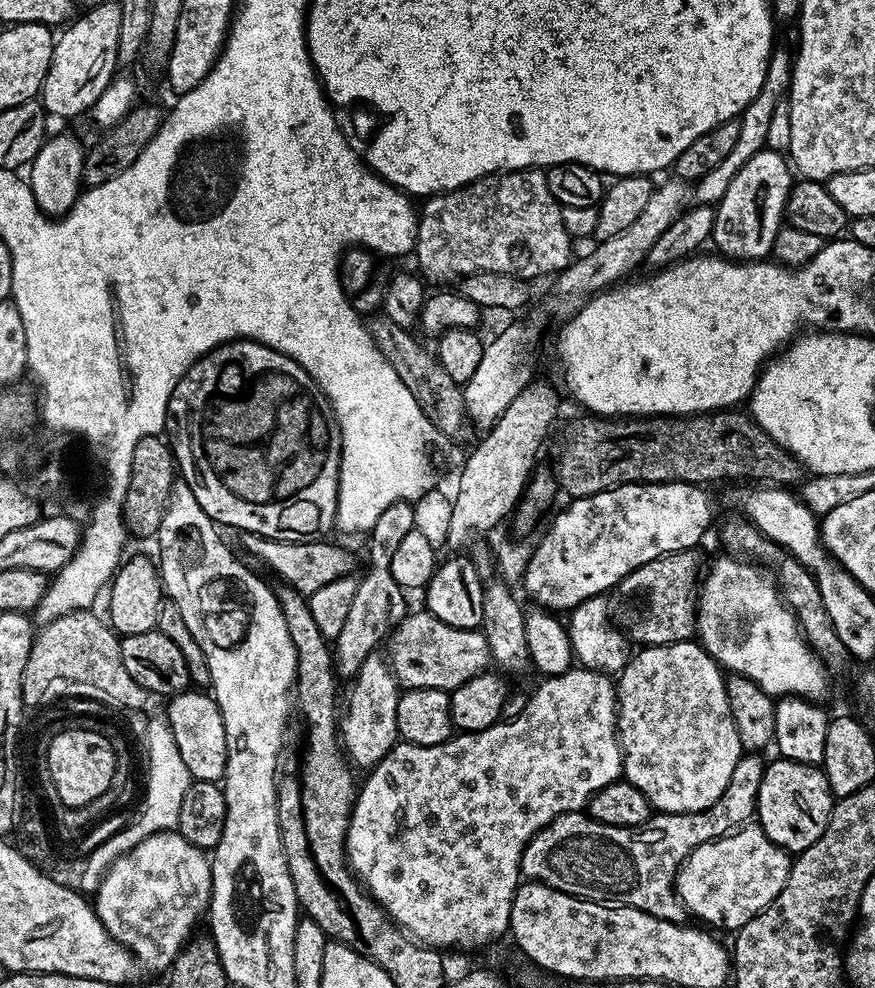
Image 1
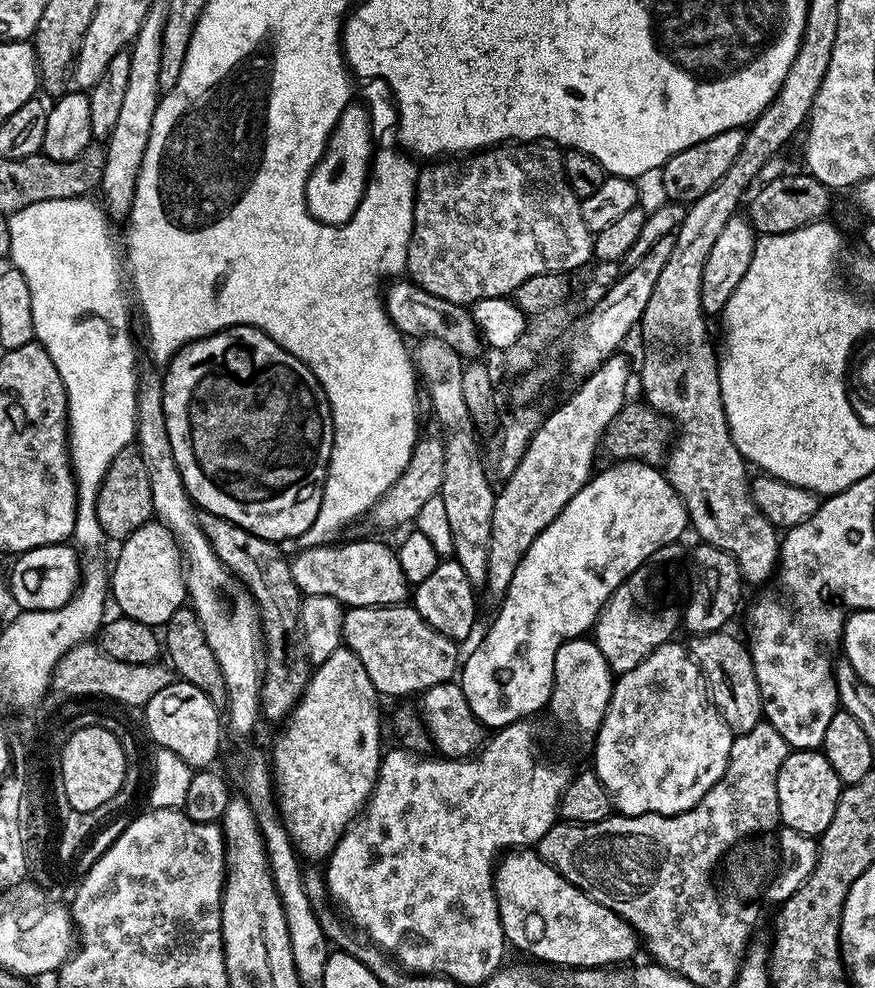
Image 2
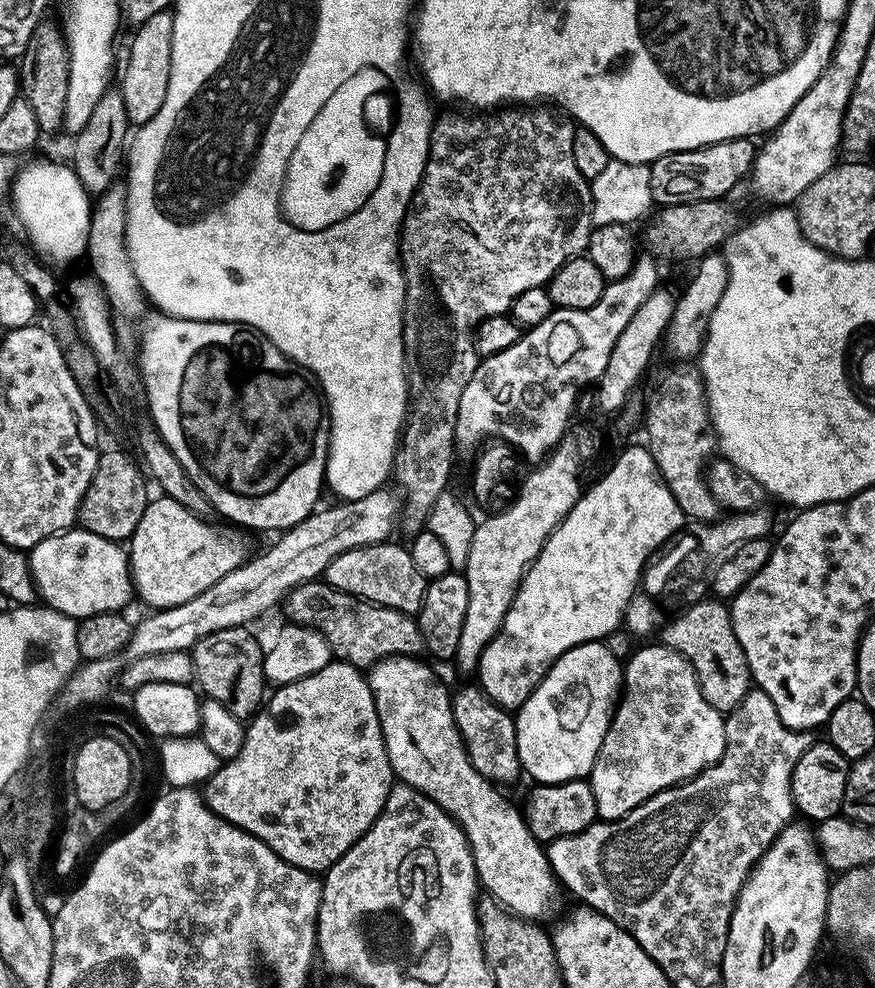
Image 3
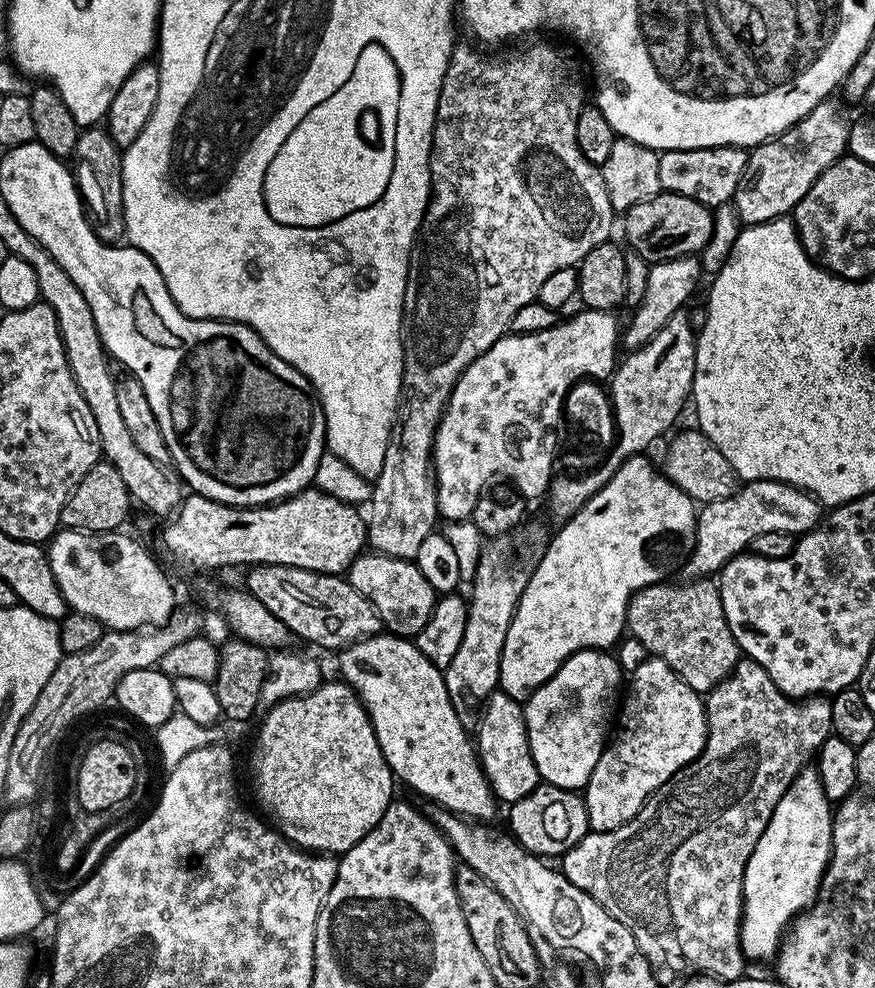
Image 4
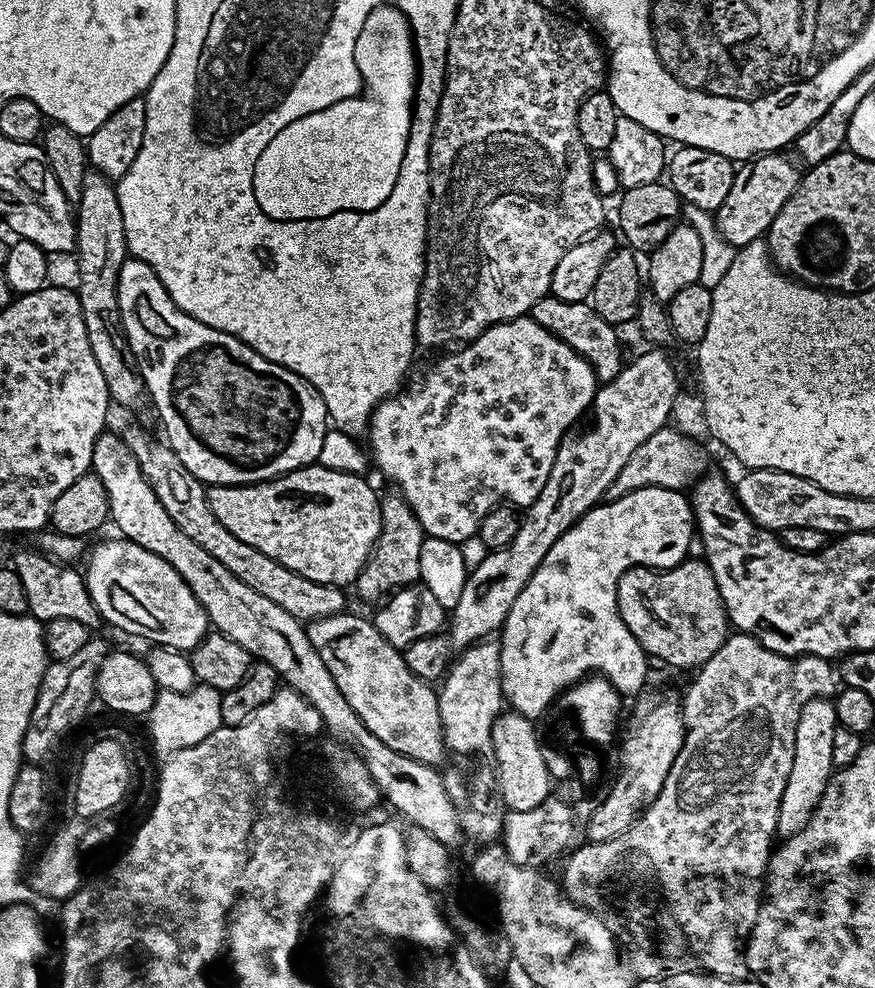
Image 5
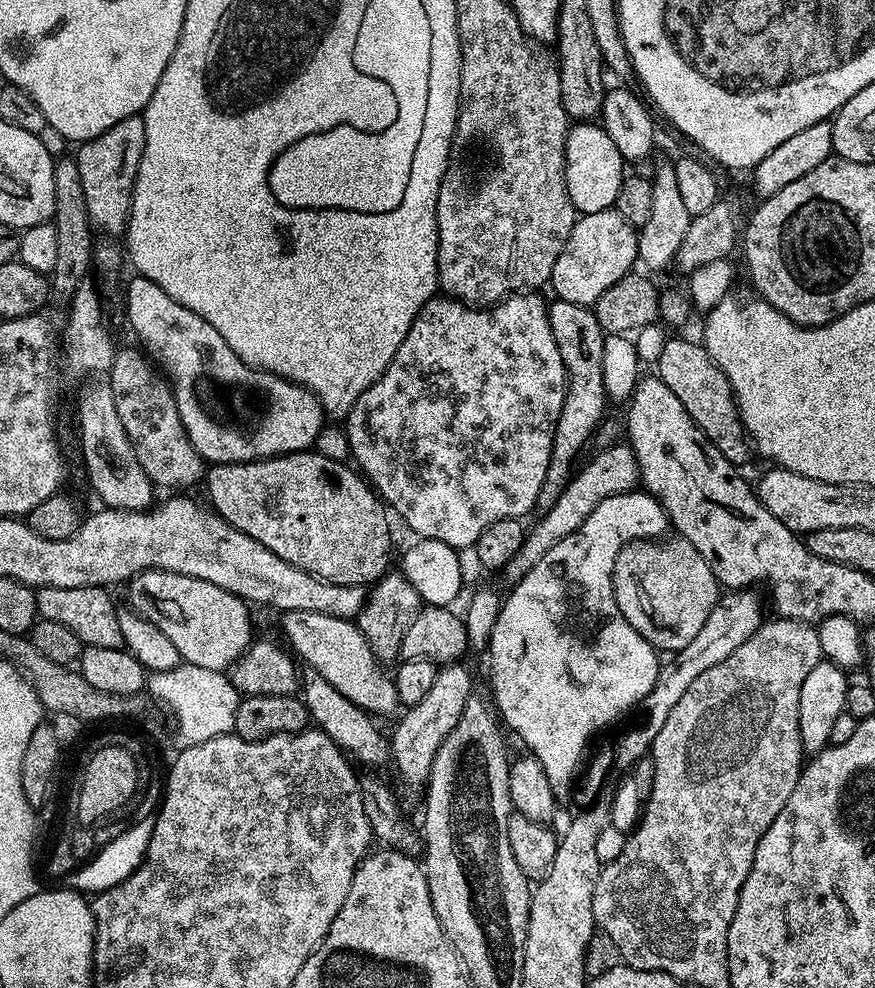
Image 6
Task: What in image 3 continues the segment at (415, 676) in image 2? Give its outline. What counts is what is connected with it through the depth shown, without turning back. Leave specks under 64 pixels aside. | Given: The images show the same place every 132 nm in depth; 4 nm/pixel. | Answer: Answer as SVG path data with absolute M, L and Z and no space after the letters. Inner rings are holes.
M311 580L293 588L284 597L283 608L291 623L305 624L321 632L335 659L344 660L361 670L367 670L377 660L391 656L416 656L424 648L419 623L411 615L339 592L320 580Z

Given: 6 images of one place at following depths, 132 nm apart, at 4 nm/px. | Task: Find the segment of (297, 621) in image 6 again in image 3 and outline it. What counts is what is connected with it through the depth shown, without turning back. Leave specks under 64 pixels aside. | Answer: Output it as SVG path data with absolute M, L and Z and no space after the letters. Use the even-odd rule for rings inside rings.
M391 656L385 660L377 660L367 669L366 675L374 694L393 777L399 783L408 784L424 796L430 797L460 825L472 851L479 887L487 895L494 897L515 916L521 916L529 922L544 922L556 908L556 888L558 889L558 881L552 873L545 845L534 838L521 809L512 808L511 802L500 793L503 791L493 781L487 780L474 770L464 748L464 740L454 722L450 688L436 677L436 672L430 665L423 664L416 656Z

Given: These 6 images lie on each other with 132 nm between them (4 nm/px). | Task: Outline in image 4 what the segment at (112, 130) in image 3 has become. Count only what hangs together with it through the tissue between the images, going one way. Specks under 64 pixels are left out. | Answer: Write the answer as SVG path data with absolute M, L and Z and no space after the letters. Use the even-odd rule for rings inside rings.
M88 126L80 137L70 157L70 167L84 201L86 215L94 234L105 242L120 242L125 239L124 230L124 161L122 149L110 138L103 127Z

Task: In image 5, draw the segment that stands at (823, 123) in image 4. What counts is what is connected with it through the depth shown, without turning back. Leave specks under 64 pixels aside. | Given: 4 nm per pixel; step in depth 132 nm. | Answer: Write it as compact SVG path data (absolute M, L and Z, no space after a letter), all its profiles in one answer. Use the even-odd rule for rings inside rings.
M768 150L762 156L745 159L737 167L730 194L726 194L726 202L722 202L722 206L714 213L714 230L736 249L761 239L778 216L778 210L782 210L800 185L802 172L796 169L797 161L784 155L788 154L780 150Z

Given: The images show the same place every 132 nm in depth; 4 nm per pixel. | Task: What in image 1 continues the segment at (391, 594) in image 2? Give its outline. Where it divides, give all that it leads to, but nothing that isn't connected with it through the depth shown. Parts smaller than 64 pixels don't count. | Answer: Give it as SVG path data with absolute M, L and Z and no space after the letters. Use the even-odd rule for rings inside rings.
M240 532L240 544L252 556L257 556L272 571L284 579L289 588L303 592L305 597L314 594L314 590L322 590L326 582L334 582L338 578L349 575L352 569L352 556L344 548L336 544L327 544L327 539L307 540L306 542L286 542L285 540L267 540L253 532Z

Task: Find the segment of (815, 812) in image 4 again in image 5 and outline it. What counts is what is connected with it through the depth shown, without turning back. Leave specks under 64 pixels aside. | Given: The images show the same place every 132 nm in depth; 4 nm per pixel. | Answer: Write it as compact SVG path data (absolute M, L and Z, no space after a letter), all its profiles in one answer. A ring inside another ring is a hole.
M817 698L802 706L798 730L794 734L794 766L790 770L790 778L786 778L786 790L782 792L782 806L778 816L778 832L781 837L796 836L808 825L812 811L816 809L826 790L828 779L834 771L832 751L836 727L836 705L831 699Z

